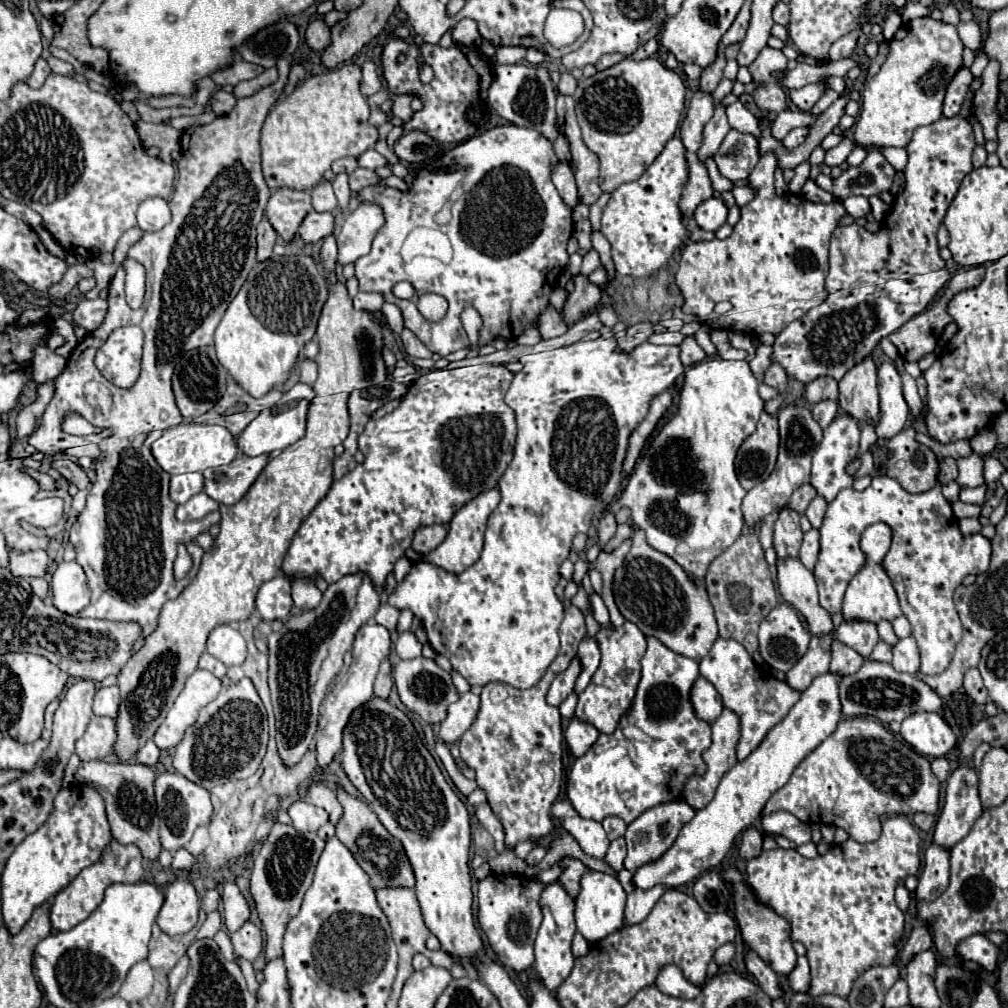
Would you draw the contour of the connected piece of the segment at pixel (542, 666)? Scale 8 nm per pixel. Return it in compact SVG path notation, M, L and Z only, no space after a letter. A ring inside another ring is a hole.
M609 337L609 339L593 339L593 341L579 341L561 349L553 349L553 351L543 351L543 353L531 353L531 355L523 355L519 359L523 363L523 369L513 377L513 383L505 395L505 403L515 411L515 419L517 419L517 439L515 439L515 447L513 447L513 459L507 465L503 477L499 479L499 493L501 493L501 501L497 505L497 509L489 515L487 521L487 529L485 529L485 545L483 545L483 553L479 557L477 563L473 563L471 567L467 567L463 573L445 573L441 567L431 565L427 561L415 561L411 565L411 571L397 581L395 591L389 595L389 605L397 607L397 609L409 609L417 619L421 619L421 625L427 633L427 641L429 645L441 653L443 657L447 657L453 665L453 669L457 673L461 673L469 685L487 685L487 683L507 683L515 689L529 689L533 687L543 673L547 671L547 667L553 663L553 659L559 653L559 625L563 619L563 605L555 595L555 585L559 581L559 567L561 563L569 557L571 551L571 541L577 533L587 533L597 511L601 513L603 509L609 507L609 503L613 501L615 493L619 493L623 477L623 459L627 453L627 443L629 443L629 435L635 431L635 427L645 419L647 411L649 411L649 403L653 397L657 397L659 393L663 393L669 385L673 385L673 381L683 373L683 365L679 361L679 347L675 345L651 345L651 343L643 343L637 345L631 353L623 353L617 349L617 339Z

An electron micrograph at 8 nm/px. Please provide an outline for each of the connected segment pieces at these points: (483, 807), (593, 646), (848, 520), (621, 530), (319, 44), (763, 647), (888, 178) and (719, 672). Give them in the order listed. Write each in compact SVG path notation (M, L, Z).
M479 803L477 809L475 809L475 817L477 817L479 823L493 835L493 839L495 839L495 849L501 853L501 851L505 849L505 845L503 845L505 835L503 835L503 827L501 827L499 819L493 815L491 807L489 807L487 803Z
M585 637L581 643L579 643L579 651L577 651L577 657L583 665L583 671L575 683L575 693L583 693L583 689L587 687L587 683L591 681L593 673L597 671L599 667L599 645L595 641L595 637Z
M883 473L875 475L865 491L843 489L837 499L827 505L819 529L819 559L813 567L819 587L819 605L829 615L835 615L841 609L849 581L865 565L865 553L859 547L859 539L865 527L877 521L883 521L893 529L893 543L881 565L897 591L903 615L913 627L913 637L921 653L921 673L943 673L961 641L961 621L953 605L953 591L967 575L987 571L991 543L981 533L961 535L951 503L941 493L941 483L925 493L913 495Z
M619 525L619 527L617 527L617 535L611 539L611 545L605 545L603 551L605 551L605 553L611 553L611 551L617 549L625 539L629 539L631 533L633 533L633 529L631 529L629 525Z
M319 15L311 17L305 37L307 37L307 45L313 51L323 51L331 43L331 33L329 33L329 27L323 23L323 17L319 17Z
M789 603L777 605L759 627L759 653L777 671L789 671L809 647L809 631Z
M871 149L867 153L865 161L869 161L869 169L865 169L863 165L849 167L847 171L843 171L843 175L839 179L831 179L829 175L819 173L817 185L839 199L845 199L849 195L871 197L871 195L889 191L895 169L887 163L881 149Z
M717 639L711 647L711 651L699 661L701 675L713 683L713 687L723 697L723 705L731 711L735 711L741 719L741 741L737 745L737 759L743 761L749 757L751 751L759 747L759 743L765 739L767 731L775 727L799 701L799 691L791 689L785 681L777 681L773 675L761 671L751 655L745 651L741 643L735 639Z

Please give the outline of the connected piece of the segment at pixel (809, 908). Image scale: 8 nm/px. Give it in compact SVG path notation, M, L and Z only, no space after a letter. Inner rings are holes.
M897 815L897 817L887 817L883 821L883 831L881 831L881 837L873 843L857 843L853 839L847 839L843 845L833 845L827 855L821 855L821 857L815 857L815 859L805 859L801 857L797 851L793 849L773 849L773 851L763 851L759 857L753 857L751 861L747 861L747 881L749 885L755 889L759 901L767 903L769 907L773 907L781 917L789 919L791 923L791 939L793 941L801 941L805 947L807 947L807 957L809 957L809 963L811 963L811 987L809 987L809 995L823 995L823 993L833 993L833 995L839 995L839 997L847 997L849 991L851 991L851 985L853 981L869 967L875 967L875 965L891 965L893 959L897 957L897 945L895 941L899 941L903 937L903 923L905 923L905 917L903 917L903 911L895 905L895 887L897 887L897 881L901 877L907 877L907 875L915 875L921 867L921 859L919 859L919 835L917 835L917 829L915 825L905 819L903 815Z

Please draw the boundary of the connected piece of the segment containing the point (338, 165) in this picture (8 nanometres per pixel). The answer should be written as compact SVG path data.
M345 157L345 159L339 159L339 161L335 161L333 163L333 171L335 173L353 173L355 169L357 169L359 165L357 165L357 159L353 159L353 157Z

